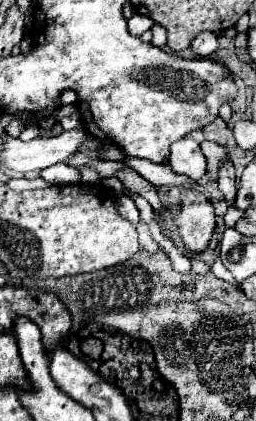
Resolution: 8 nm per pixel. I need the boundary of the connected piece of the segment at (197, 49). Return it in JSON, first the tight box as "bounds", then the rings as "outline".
{"bounds":[190,31,218,57],"outline":[[[202,31],[190,45],[194,55],[198,57],[210,57],[218,49],[218,37],[212,31]]]}

